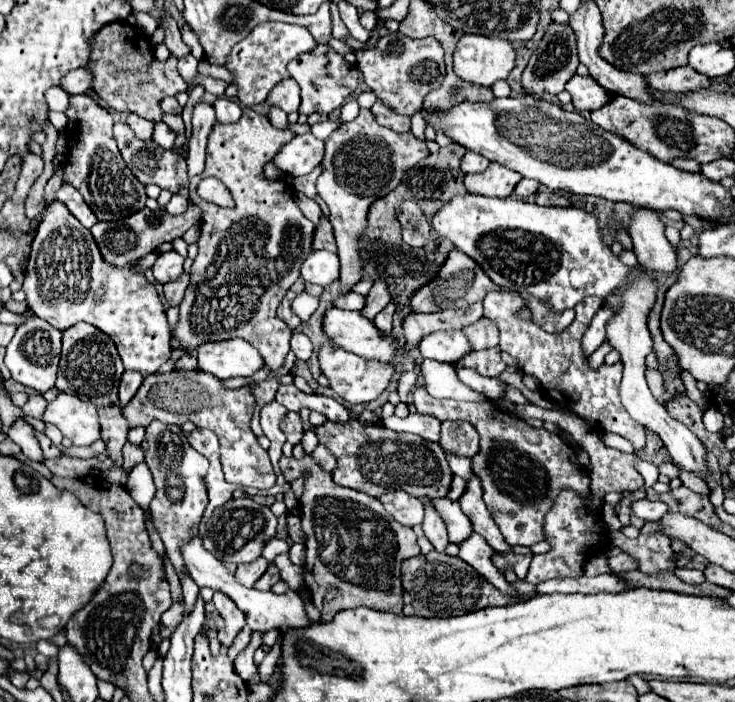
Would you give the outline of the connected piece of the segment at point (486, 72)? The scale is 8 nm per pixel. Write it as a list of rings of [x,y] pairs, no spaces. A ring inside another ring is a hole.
[[[464,34],[454,52],[454,72],[480,86],[508,78],[516,64],[516,50],[508,40]]]

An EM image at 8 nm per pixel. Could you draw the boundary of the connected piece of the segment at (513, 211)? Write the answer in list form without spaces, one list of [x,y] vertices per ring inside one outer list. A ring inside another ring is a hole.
[[[466,192],[434,214],[432,228],[476,260],[498,288],[530,294],[554,314],[574,308],[586,296],[608,298],[628,284],[632,272],[604,244],[598,218],[574,206],[538,206],[510,196],[488,198]]]

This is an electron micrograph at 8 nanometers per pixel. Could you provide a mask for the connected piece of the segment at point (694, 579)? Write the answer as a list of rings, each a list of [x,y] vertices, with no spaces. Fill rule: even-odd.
[[[676,568],[674,572],[678,578],[682,578],[684,582],[688,584],[702,584],[706,578],[704,578],[704,572],[700,570],[690,570],[690,568]]]

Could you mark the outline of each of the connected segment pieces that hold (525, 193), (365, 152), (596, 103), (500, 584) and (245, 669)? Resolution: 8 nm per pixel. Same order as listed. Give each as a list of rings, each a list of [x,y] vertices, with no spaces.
[[[522,178],[518,184],[516,184],[516,188],[514,188],[514,194],[516,196],[520,196],[520,198],[528,198],[528,196],[532,196],[532,194],[536,194],[538,192],[538,182],[536,180],[528,180],[528,178]]]
[[[360,110],[356,120],[342,122],[340,128],[328,136],[322,174],[316,180],[316,190],[330,208],[330,224],[334,228],[340,258],[340,282],[344,284],[342,292],[350,292],[362,276],[358,238],[366,228],[370,204],[392,192],[400,184],[404,172],[428,154],[426,142],[418,140],[412,132],[400,134],[378,126],[370,110]]]
[[[574,76],[568,80],[566,90],[572,96],[572,104],[578,112],[592,112],[600,106],[604,106],[610,98],[610,94],[596,82],[592,76]]]
[[[472,532],[472,536],[468,536],[468,540],[464,540],[464,544],[460,544],[458,556],[464,562],[468,562],[478,574],[482,574],[490,584],[494,584],[500,592],[516,594],[516,590],[506,582],[504,574],[500,574],[500,570],[490,562],[492,548],[486,544],[486,540],[480,534]]]
[[[252,634],[250,644],[238,654],[238,658],[236,658],[236,662],[234,662],[234,668],[236,668],[238,676],[240,676],[244,682],[248,682],[248,684],[260,682],[258,672],[256,672],[256,664],[254,664],[254,652],[256,652],[256,648],[262,644],[262,636],[264,636],[264,634]]]

